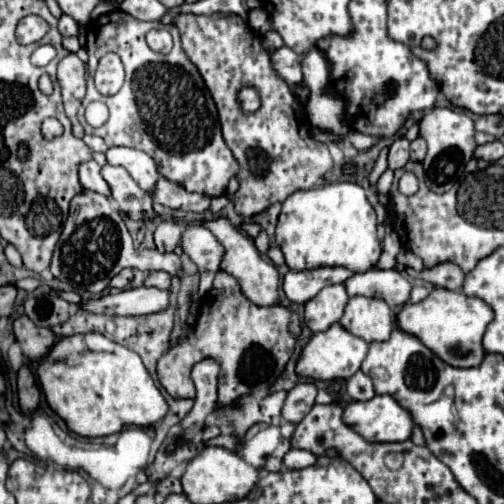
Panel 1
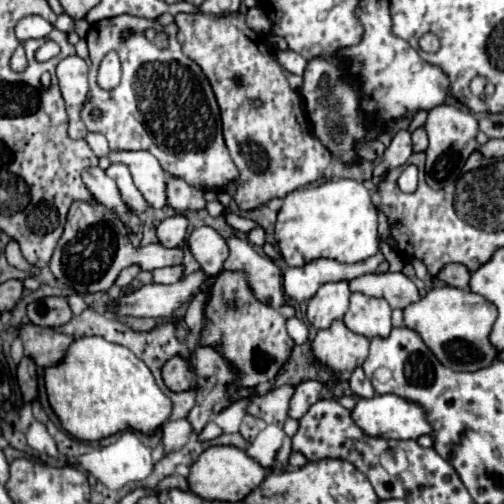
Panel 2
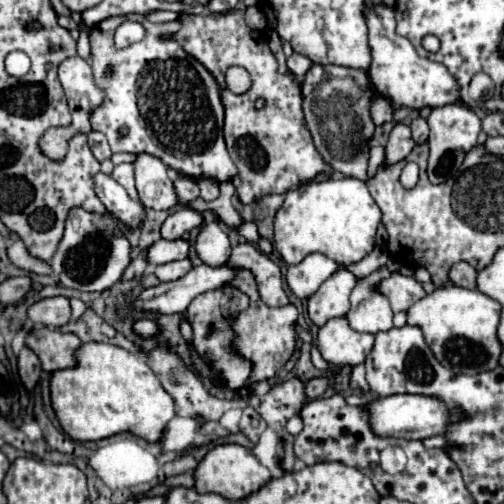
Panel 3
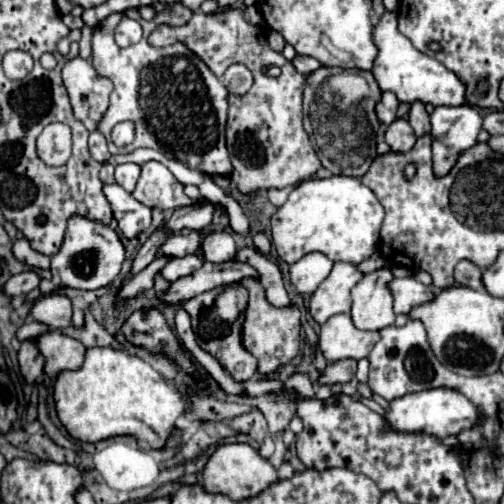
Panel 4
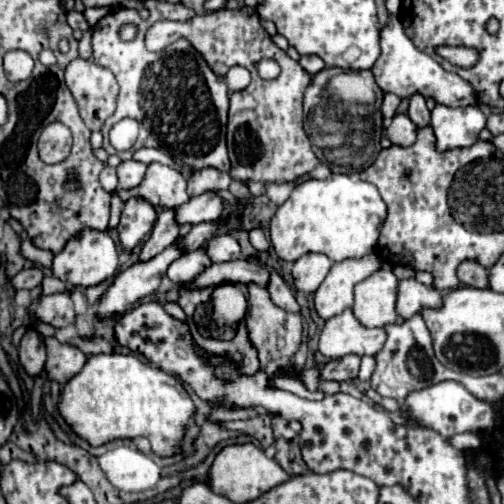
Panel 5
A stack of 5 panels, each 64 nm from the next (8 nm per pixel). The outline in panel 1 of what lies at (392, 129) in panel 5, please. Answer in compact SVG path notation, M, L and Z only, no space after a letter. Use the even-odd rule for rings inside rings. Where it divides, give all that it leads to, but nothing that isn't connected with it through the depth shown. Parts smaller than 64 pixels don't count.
M404 136L396 138L392 142L392 146L390 146L390 152L388 152L388 168L390 170L398 170L408 160L410 160L410 142Z

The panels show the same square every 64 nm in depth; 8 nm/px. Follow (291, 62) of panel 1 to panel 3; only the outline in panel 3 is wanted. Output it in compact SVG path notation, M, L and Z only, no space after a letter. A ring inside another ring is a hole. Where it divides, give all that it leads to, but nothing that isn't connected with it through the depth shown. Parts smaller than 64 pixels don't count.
M292 54L292 56L288 58L288 68L302 80L304 74L312 68L312 60L308 60L308 58L302 56L302 54Z

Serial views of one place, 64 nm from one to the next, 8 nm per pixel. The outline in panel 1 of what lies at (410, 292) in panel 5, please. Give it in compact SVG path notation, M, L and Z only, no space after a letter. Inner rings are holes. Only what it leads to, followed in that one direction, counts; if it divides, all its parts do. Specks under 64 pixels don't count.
M378 270L354 274L344 282L348 296L372 296L382 298L390 308L404 306L410 300L412 284L396 270Z

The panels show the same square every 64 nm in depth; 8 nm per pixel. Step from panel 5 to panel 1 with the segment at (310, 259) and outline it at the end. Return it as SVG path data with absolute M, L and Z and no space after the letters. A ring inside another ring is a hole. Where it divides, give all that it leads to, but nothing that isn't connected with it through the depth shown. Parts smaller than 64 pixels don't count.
M310 268L304 272L290 270L284 276L282 288L288 300L304 304L312 300L324 286L344 284L344 280L348 280L350 276L354 276L354 272L348 272L348 268Z

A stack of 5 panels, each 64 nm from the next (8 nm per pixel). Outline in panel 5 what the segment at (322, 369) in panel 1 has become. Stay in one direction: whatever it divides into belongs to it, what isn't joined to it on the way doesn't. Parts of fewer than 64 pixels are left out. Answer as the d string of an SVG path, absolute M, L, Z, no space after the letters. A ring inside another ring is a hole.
M352 310L326 320L320 334L320 352L326 358L342 358L346 354L376 354L384 346L384 328L364 328Z

